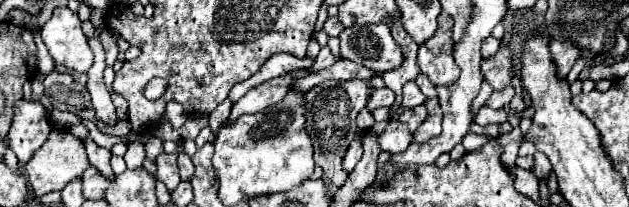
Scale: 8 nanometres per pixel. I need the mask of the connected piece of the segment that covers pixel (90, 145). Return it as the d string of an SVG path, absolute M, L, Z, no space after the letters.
M86 137L84 141L86 141L86 153L88 153L88 159L90 159L92 167L96 167L96 169L102 173L102 177L112 179L112 177L114 177L114 171L112 171L112 167L110 167L110 157L112 157L110 149L98 147L98 145L92 141L92 137Z

